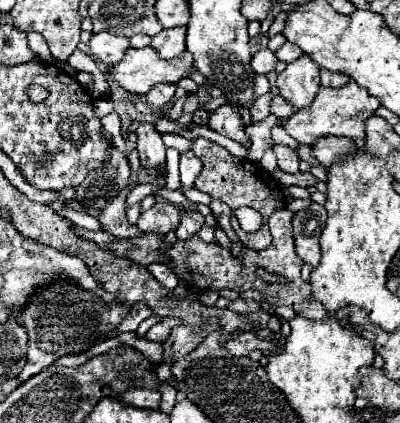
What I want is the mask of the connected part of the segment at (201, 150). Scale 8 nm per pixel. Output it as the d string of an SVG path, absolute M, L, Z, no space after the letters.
M193 139L193 153L203 161L203 171L195 181L195 187L207 195L211 195L213 199L221 199L229 205L229 209L237 209L237 207L253 207L257 209L265 219L269 219L269 215L277 209L283 209L287 205L283 189L279 187L279 183L271 177L265 175L265 171L261 169L261 165L249 165L247 161L241 161L237 157L233 157L227 149L207 141L207 139Z

